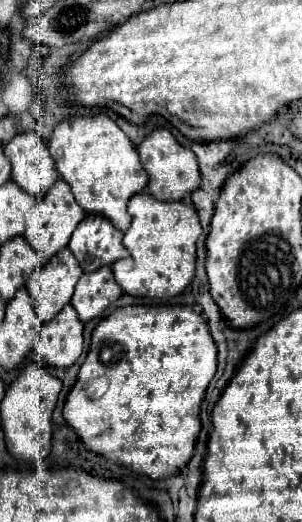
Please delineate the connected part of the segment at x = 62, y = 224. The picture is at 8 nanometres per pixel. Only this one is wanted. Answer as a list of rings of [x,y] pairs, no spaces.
[[[57,180],[55,186],[47,192],[47,196],[41,202],[37,202],[37,206],[33,208],[33,212],[27,216],[27,232],[25,232],[25,238],[33,246],[33,250],[41,256],[41,260],[47,262],[53,254],[57,254],[61,248],[67,246],[67,242],[69,242],[75,226],[83,218],[85,218],[85,212],[77,204],[77,200],[71,194],[71,188],[67,186],[67,182]]]

